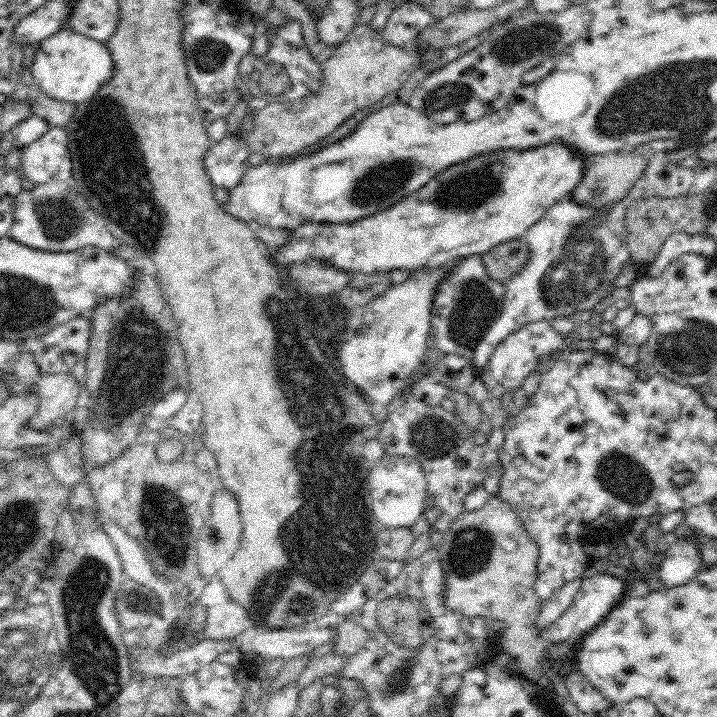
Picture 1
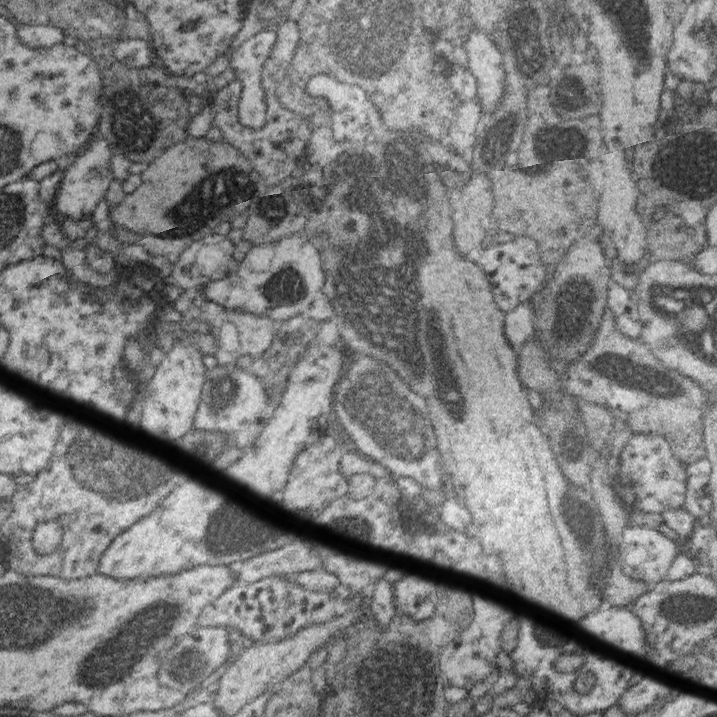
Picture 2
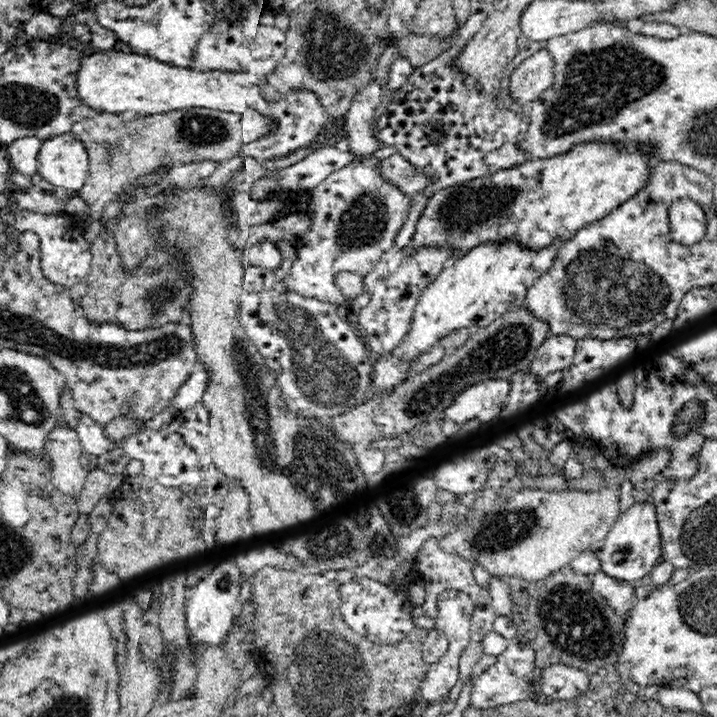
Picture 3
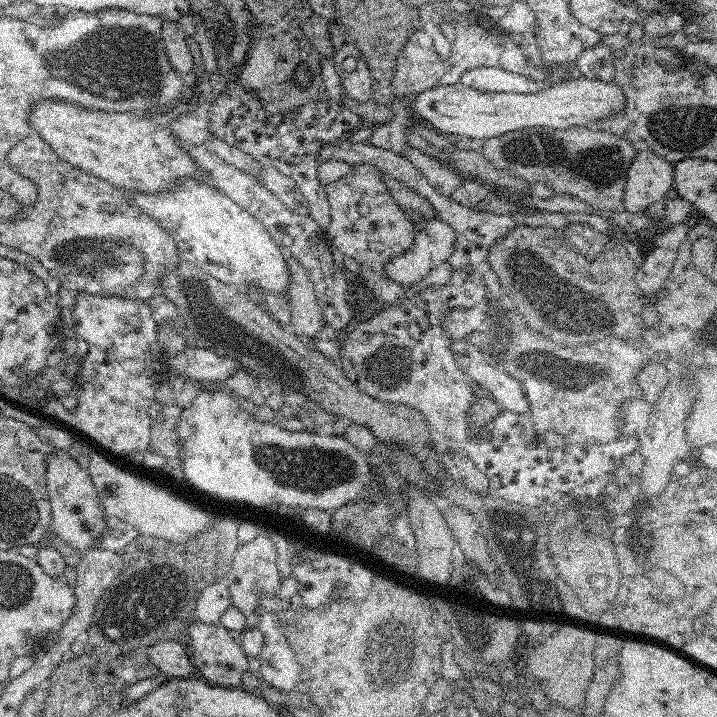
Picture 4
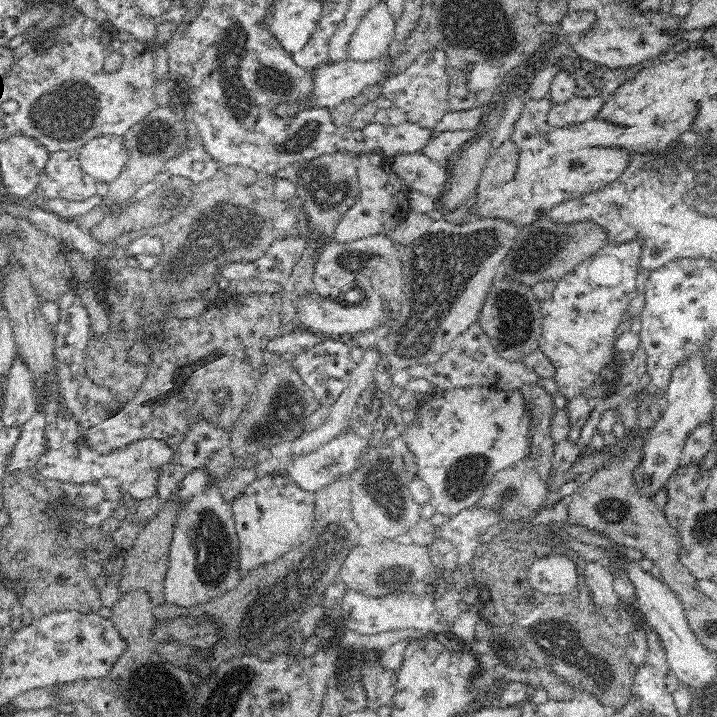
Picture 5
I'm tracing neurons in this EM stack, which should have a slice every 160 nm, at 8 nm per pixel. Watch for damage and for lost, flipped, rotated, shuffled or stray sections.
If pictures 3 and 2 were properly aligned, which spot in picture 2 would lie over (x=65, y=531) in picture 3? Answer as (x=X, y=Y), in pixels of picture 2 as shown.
(x=633, y=187)

